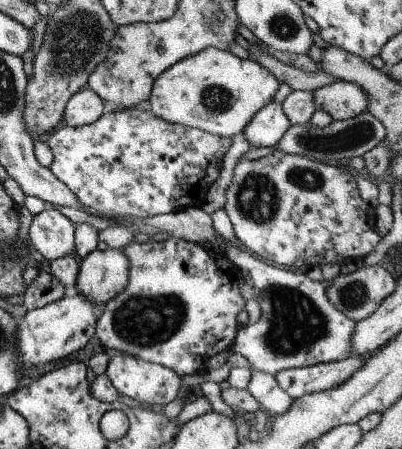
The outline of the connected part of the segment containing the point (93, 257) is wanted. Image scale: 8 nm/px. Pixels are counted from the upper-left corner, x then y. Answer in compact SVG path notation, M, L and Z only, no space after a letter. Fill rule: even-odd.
M120 248L95 249L85 258L79 259L78 263L73 290L89 298L89 302L93 302L96 307L101 309L110 298L125 288L129 262Z

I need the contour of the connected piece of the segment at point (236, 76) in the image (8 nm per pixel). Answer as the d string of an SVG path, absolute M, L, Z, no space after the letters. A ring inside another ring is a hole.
M207 46L161 72L152 84L147 102L151 114L169 124L191 126L231 139L247 126L257 110L261 110L269 100L274 100L279 84L266 68L255 61Z

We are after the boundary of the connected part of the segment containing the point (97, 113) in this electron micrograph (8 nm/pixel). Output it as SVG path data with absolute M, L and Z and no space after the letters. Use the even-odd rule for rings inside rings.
M89 88L78 90L65 104L62 124L83 126L95 122L107 109L107 105Z

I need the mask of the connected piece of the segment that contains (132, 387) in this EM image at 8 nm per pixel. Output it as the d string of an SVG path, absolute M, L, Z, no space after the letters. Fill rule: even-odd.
M111 353L104 373L119 395L127 396L131 400L137 400L141 404L149 404L154 409L163 407L177 397L179 386L182 384L180 376L175 374L173 370L125 353Z

